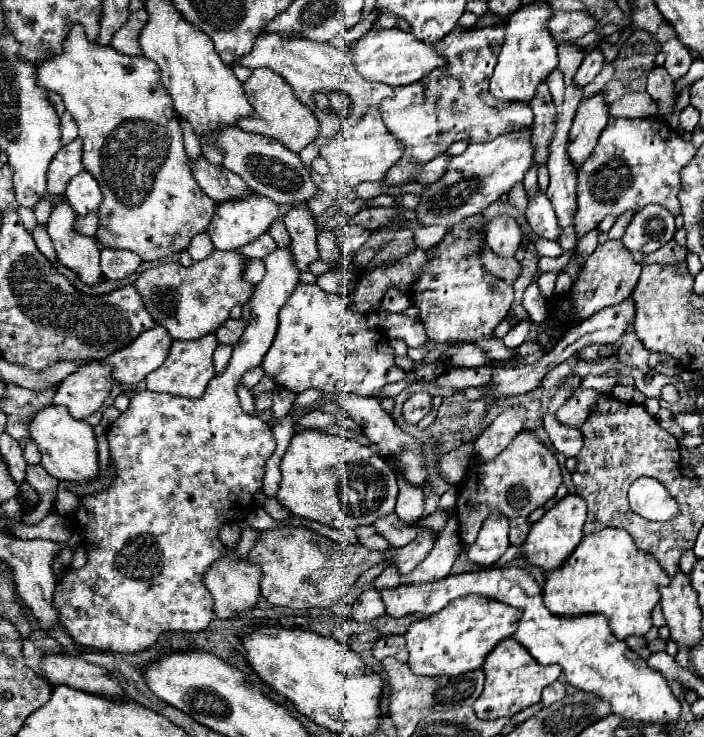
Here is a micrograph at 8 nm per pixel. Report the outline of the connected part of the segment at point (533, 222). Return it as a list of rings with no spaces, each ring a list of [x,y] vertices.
[[[541,192],[537,198],[529,200],[527,206],[527,222],[531,230],[547,240],[559,240],[561,236],[561,224],[557,220],[557,214],[549,202],[549,198]]]

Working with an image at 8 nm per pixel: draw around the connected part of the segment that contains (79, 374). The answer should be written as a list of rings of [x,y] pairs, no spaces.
[[[93,360],[83,364],[59,384],[53,404],[67,406],[73,418],[83,420],[103,406],[105,398],[111,394],[113,384],[113,368]]]

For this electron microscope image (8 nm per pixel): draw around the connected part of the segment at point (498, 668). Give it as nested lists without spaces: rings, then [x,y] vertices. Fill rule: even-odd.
[[[505,638],[487,654],[483,672],[485,672],[485,688],[481,696],[475,700],[473,708],[477,716],[483,720],[497,720],[503,716],[511,718],[519,710],[537,704],[541,700],[543,688],[559,678],[561,668],[539,664],[517,640]]]

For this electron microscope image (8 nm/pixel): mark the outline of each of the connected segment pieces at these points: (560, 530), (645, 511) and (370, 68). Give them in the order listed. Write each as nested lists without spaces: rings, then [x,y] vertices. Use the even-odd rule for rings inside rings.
[[[567,494],[553,508],[549,508],[539,522],[535,522],[531,526],[527,542],[521,548],[521,554],[529,560],[529,564],[539,566],[541,570],[551,570],[555,566],[561,566],[563,560],[567,558],[567,554],[571,550],[575,550],[575,546],[583,538],[585,516],[587,516],[585,500],[579,494]]]
[[[639,478],[629,490],[631,510],[649,521],[673,520],[679,514],[677,500],[653,478]]]
[[[397,26],[385,30],[371,28],[357,42],[351,44],[351,54],[353,54],[355,68],[363,78],[371,82],[383,82],[389,86],[403,86],[403,84],[417,82],[433,68],[445,64],[445,60],[429,44],[419,42],[413,34],[405,34]]]

